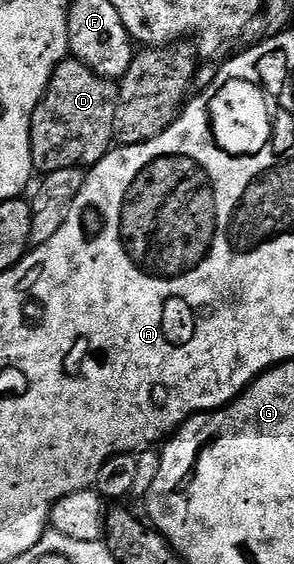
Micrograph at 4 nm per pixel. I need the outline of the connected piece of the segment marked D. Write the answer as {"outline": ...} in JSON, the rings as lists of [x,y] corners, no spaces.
{"outline":[[[64,59],[56,65],[43,99],[31,116],[31,164],[46,175],[66,168],[83,169],[96,165],[112,148],[115,136],[115,112],[121,100],[121,89],[114,80],[99,76],[76,59]]]}

